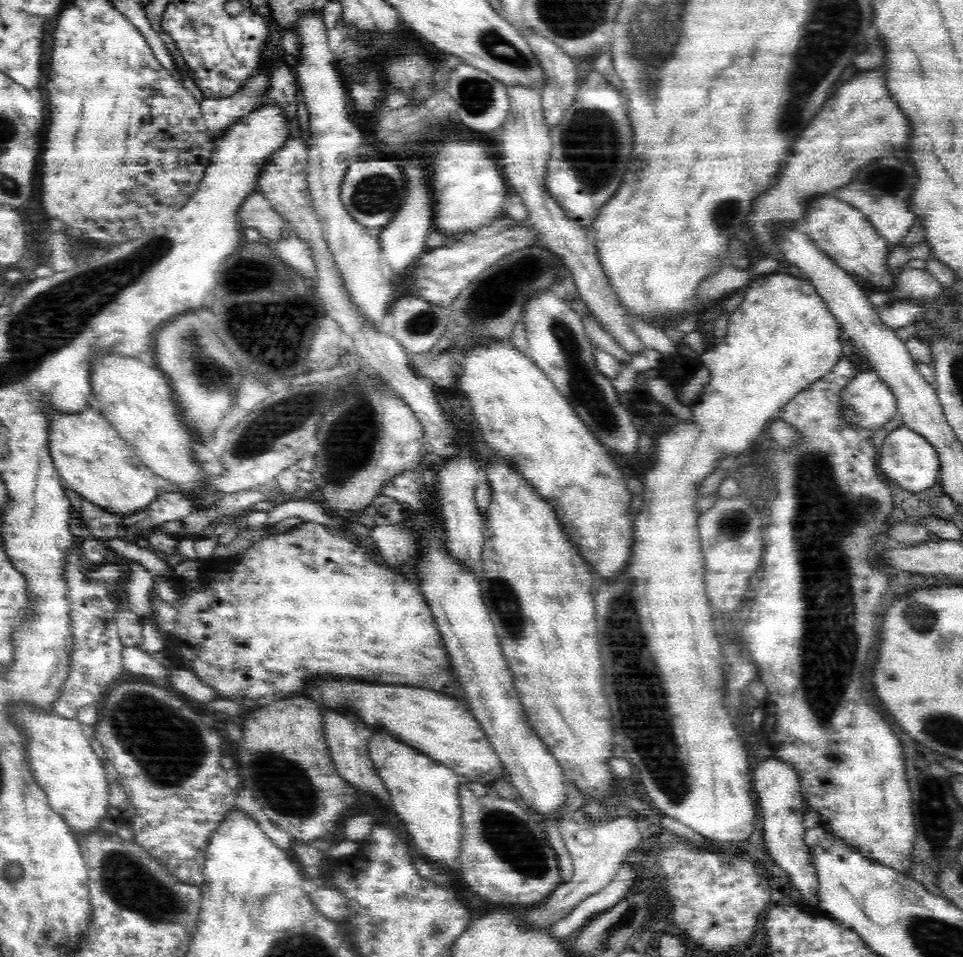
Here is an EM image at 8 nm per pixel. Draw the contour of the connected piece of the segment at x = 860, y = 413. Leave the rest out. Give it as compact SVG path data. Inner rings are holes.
M862 370L854 376L841 390L837 404L839 404L841 420L852 428L865 428L874 431L896 416L896 399L888 390L888 386L881 382L876 372Z

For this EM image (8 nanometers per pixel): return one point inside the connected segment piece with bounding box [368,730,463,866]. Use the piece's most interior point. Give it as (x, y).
(424, 794)

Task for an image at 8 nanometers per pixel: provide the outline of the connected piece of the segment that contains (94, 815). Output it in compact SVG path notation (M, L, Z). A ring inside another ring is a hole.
M16 706L14 719L30 737L28 760L35 781L44 789L52 810L68 823L72 830L90 832L106 816L109 804L109 784L101 768L94 745L84 734L77 718L68 719L54 712L35 712L29 706Z

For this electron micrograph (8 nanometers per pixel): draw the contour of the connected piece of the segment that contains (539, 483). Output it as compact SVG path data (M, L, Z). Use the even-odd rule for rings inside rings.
M508 337L492 339L487 345L474 345L463 354L462 373L455 386L466 395L479 430L484 434L486 444L494 450L494 456L501 458L530 485L537 497L550 505L565 536L584 562L590 562L604 578L617 577L628 566L632 554L632 538L635 537L634 520L630 516L632 495L598 437L584 424L554 383L529 360Z

